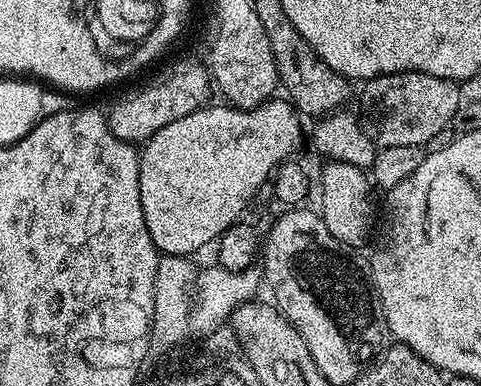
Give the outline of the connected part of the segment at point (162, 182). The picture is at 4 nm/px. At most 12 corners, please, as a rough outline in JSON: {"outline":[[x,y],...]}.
{"outline":[[202,105],[139,152],[157,252],[215,244],[302,119]]}

